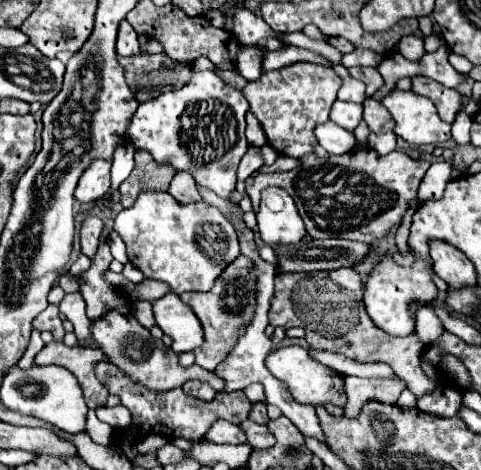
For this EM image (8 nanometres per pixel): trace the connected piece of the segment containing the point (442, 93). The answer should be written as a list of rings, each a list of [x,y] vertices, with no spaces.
[[[413,76],[411,78],[411,90],[421,94],[421,96],[427,96],[437,106],[441,120],[453,122],[457,108],[461,106],[461,96],[457,90],[445,88],[443,84],[439,84],[437,80],[431,80],[427,76]]]

